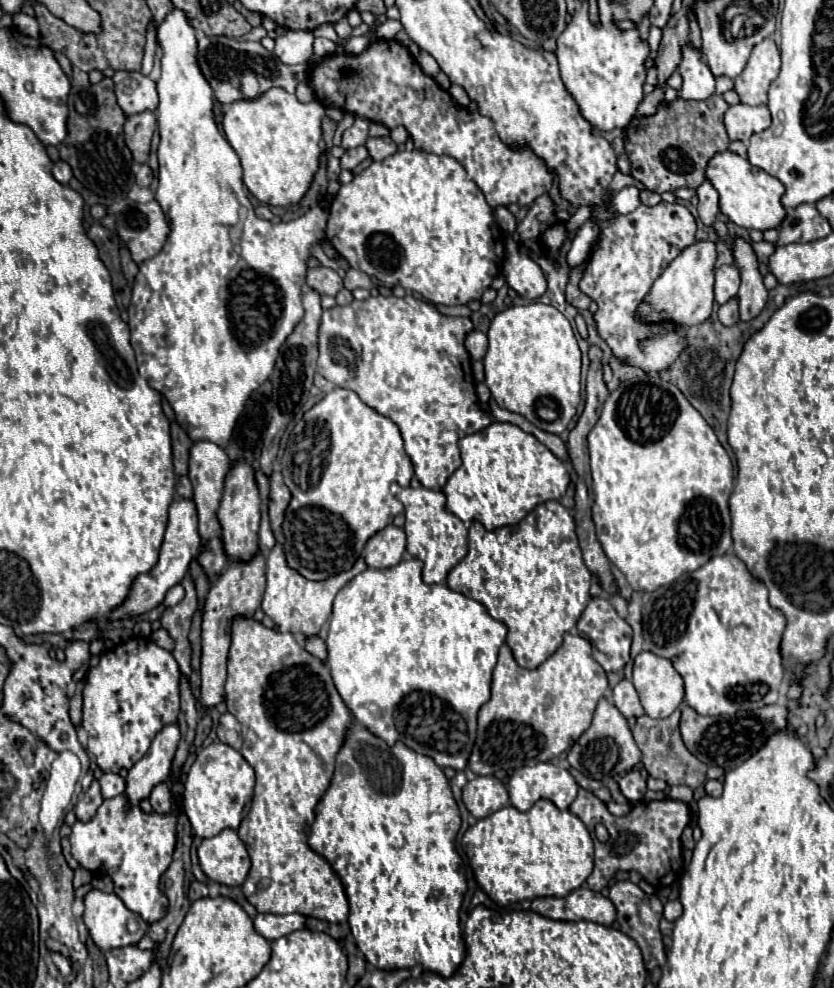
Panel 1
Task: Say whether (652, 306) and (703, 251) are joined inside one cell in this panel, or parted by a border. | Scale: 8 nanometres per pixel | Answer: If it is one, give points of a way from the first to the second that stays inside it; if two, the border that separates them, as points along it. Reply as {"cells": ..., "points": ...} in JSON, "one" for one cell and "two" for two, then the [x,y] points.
{"cells":"one","points":[[705,256]]}

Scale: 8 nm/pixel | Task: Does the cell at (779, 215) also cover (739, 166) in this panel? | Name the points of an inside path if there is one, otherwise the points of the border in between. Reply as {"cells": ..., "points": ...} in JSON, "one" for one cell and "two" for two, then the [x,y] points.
{"cells":"one","points":[[769,208]]}

